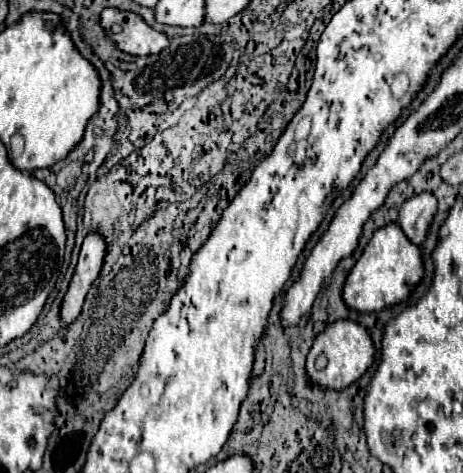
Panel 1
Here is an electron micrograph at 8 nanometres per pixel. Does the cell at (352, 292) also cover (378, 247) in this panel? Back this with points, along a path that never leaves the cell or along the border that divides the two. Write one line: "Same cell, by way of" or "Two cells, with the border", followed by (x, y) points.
Same cell, by way of (350, 284)

